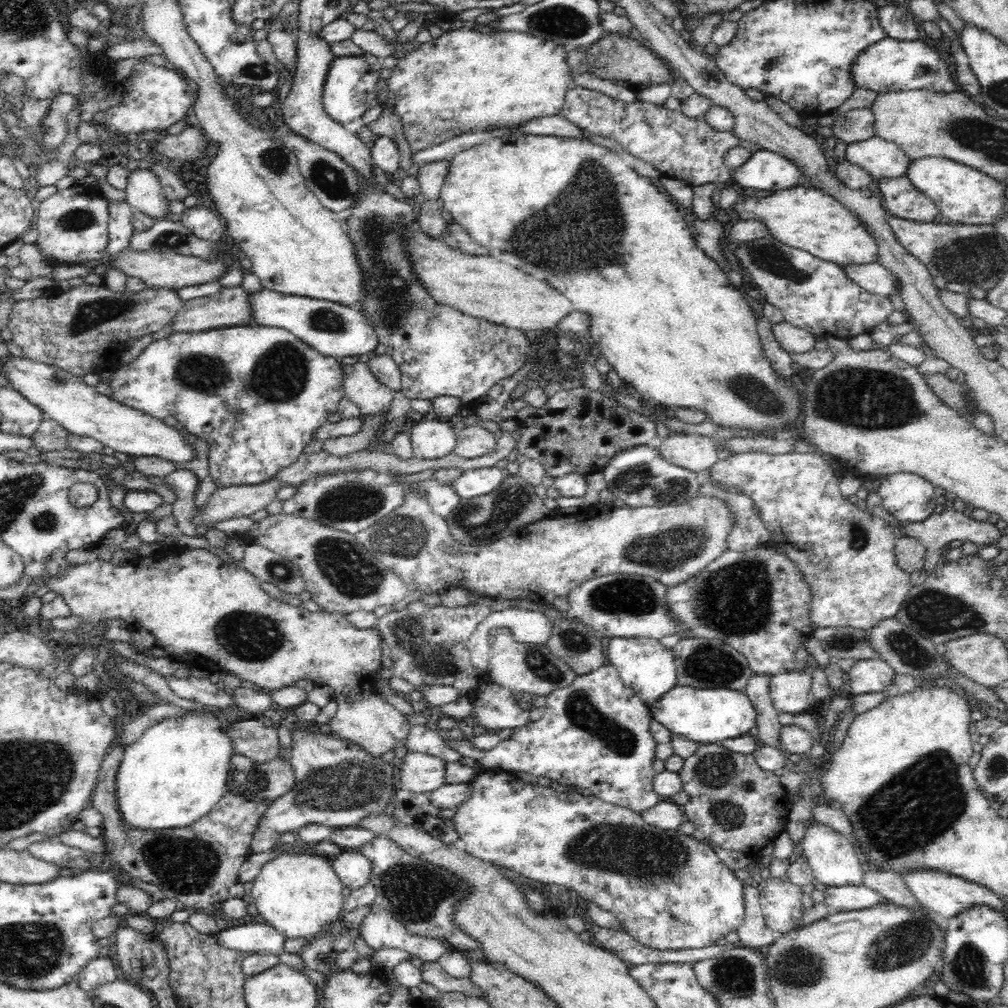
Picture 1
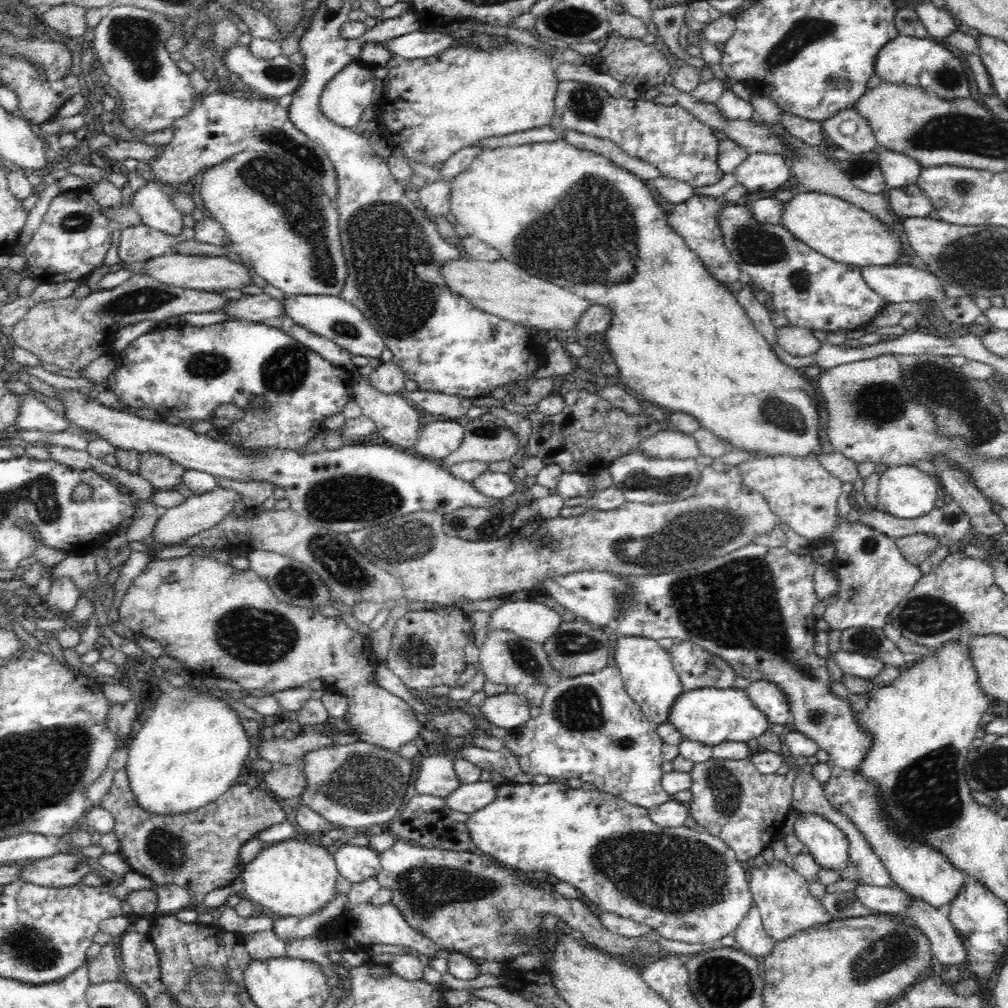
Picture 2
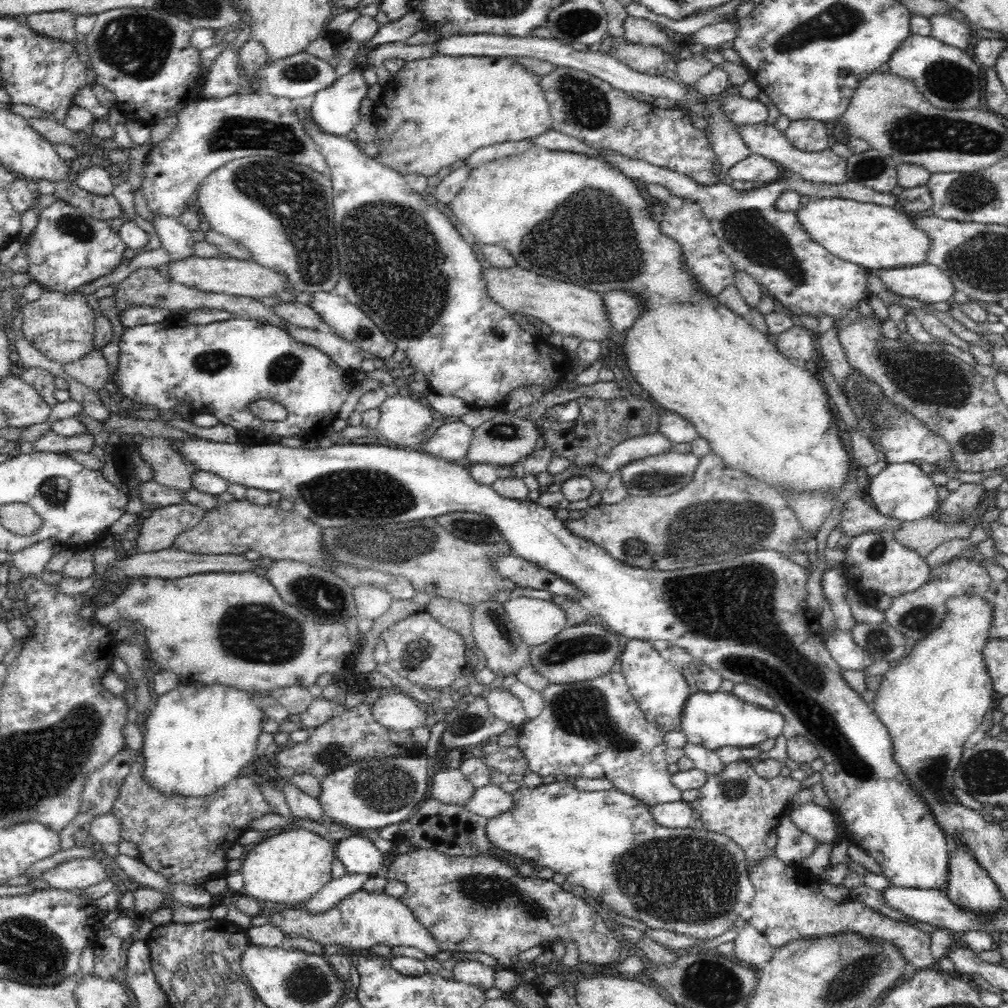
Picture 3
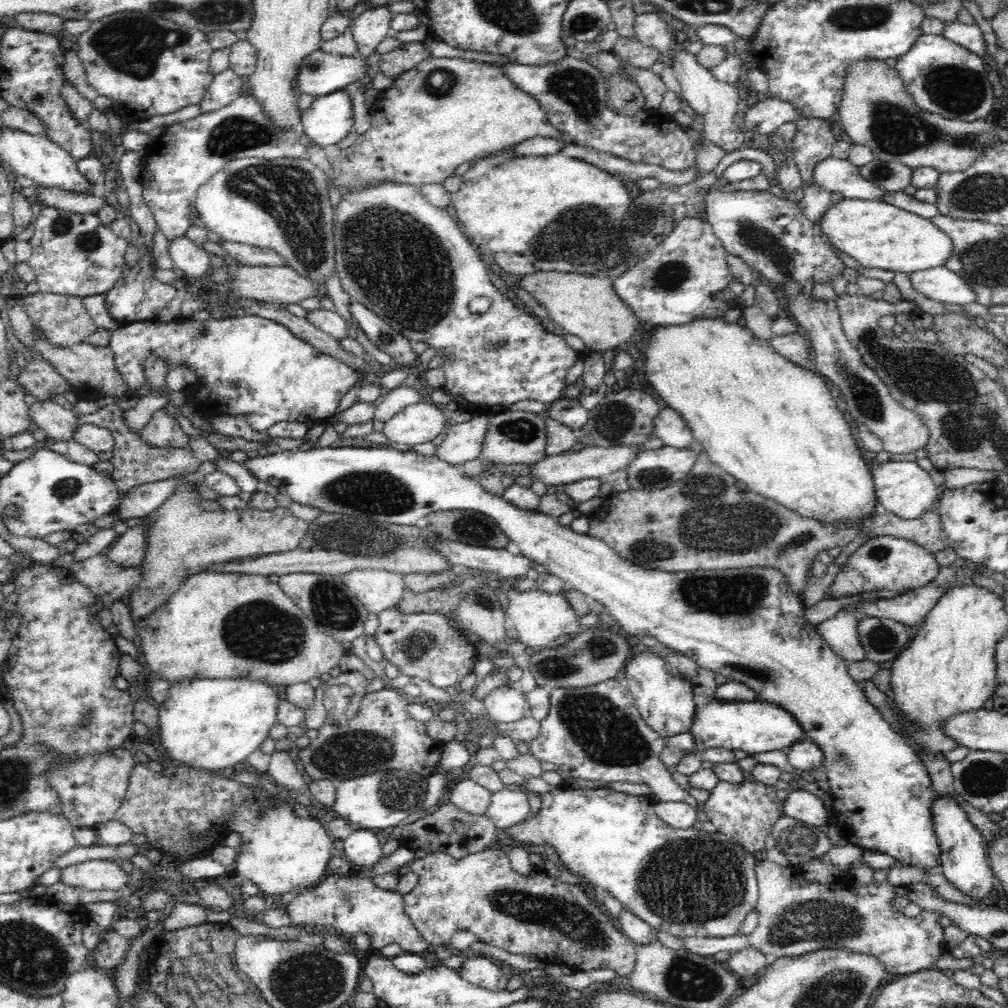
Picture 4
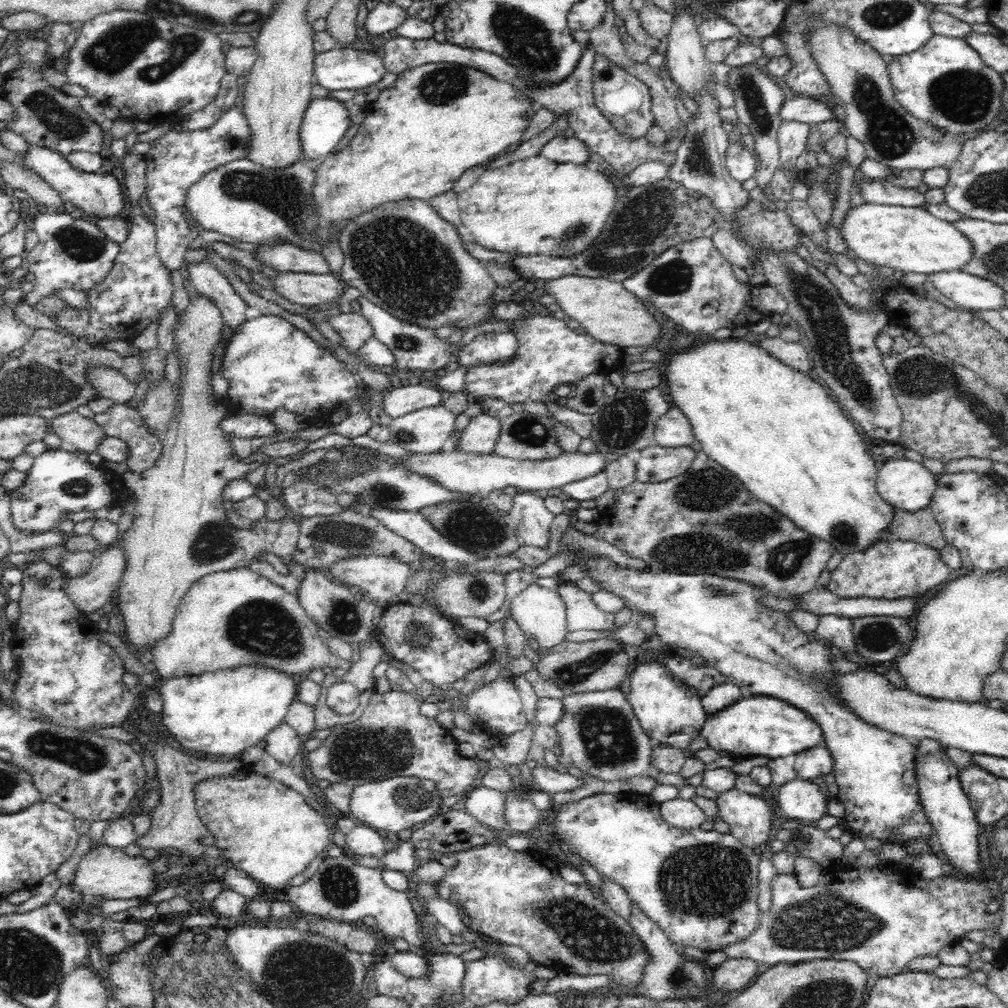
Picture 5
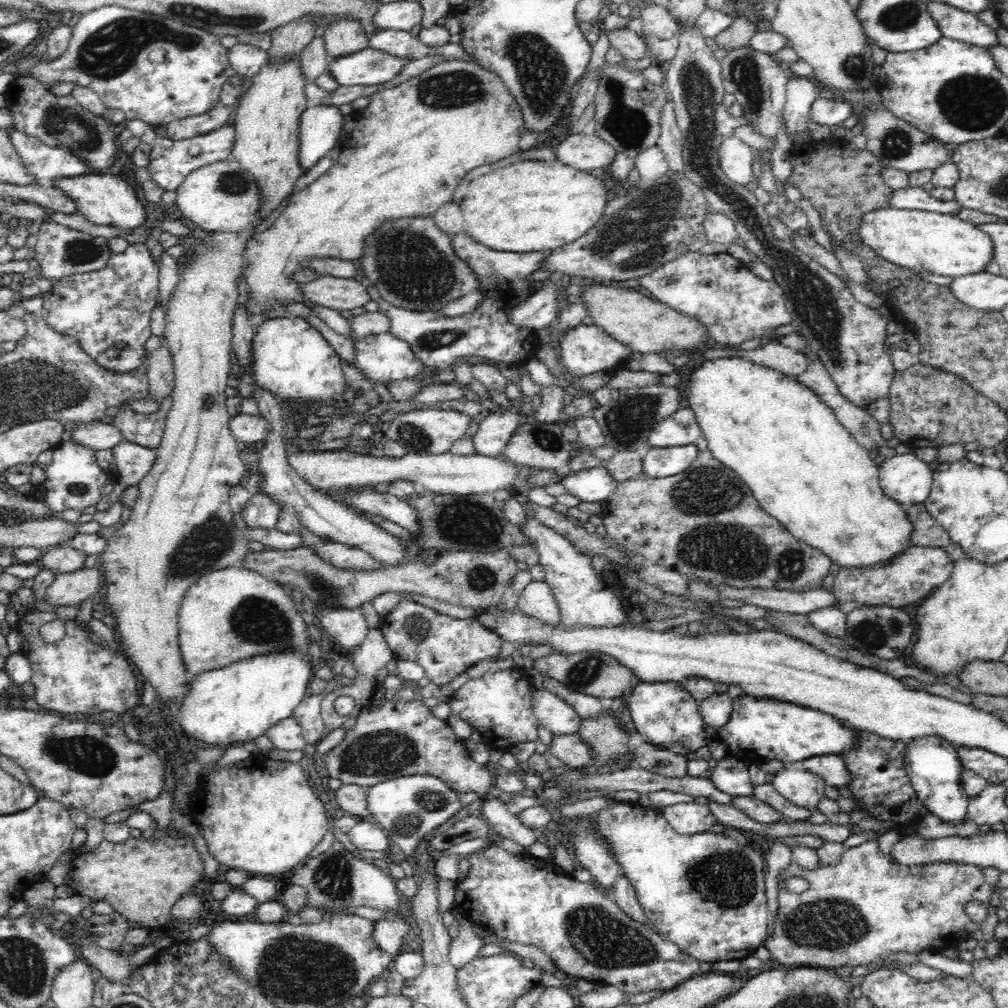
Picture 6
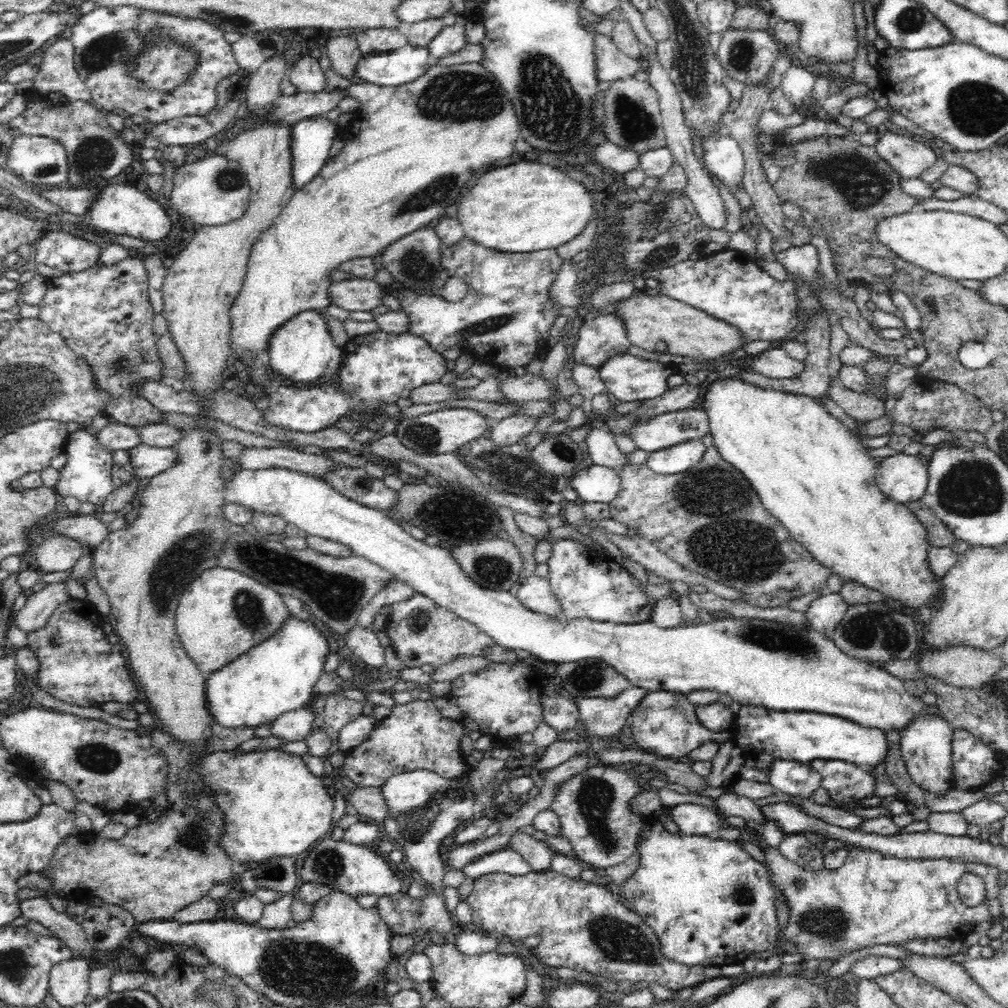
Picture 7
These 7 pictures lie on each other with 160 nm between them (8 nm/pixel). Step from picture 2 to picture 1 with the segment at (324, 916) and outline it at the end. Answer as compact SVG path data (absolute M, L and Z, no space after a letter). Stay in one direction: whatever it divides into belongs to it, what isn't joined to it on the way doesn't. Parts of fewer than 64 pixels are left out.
M242 923L222 929L215 934L216 941L224 947L238 952L267 952L280 954L283 951L285 936L266 923Z

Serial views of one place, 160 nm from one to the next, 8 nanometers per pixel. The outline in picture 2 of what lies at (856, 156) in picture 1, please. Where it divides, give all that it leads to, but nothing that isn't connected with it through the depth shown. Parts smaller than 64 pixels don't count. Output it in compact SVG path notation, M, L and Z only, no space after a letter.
M876 147L874 151L888 188L902 188L917 183L922 168L918 161L896 151L884 150L884 147Z

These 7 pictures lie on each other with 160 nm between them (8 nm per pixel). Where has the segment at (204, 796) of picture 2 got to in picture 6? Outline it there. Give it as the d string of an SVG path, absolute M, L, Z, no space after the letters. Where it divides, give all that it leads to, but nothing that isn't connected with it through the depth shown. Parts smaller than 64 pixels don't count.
M285 649L280 651L280 654L257 653L257 656L233 661L233 664L226 665L225 668L204 672L194 677L194 682L188 694L184 696L184 700L176 704L178 709L174 718L186 735L200 740L206 746L227 748L248 740L252 741L263 736L279 721L292 716L292 711L308 696L310 678L312 678L312 661L306 658L306 654L288 652L288 649Z

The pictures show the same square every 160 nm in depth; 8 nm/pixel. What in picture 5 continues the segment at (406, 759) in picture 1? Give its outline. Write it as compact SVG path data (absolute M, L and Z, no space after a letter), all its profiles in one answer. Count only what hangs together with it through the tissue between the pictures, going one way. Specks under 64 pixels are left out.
M477 784L472 792L466 794L465 811L486 826L506 832L510 830L504 818L506 794L499 790Z

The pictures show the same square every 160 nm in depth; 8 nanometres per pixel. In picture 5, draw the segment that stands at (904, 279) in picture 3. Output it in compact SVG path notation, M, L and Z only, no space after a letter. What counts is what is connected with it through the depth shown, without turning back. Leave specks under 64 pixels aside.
M960 270L927 275L927 279L940 294L953 300L962 309L981 311L1005 307L1003 288L983 277Z

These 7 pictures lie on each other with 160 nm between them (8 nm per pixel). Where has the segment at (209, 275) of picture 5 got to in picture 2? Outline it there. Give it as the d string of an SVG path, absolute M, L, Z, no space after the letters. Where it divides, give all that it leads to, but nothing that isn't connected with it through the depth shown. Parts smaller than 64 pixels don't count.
M148 181L146 186L134 192L130 207L140 216L144 225L172 236L180 236L184 227L183 215L156 181Z

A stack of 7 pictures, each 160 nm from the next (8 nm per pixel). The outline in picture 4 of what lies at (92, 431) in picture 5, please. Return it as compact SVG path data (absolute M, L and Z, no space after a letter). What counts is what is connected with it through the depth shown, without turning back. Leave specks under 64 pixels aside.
M28 394L25 400L33 420L34 427L42 428L54 441L68 442L72 440L75 428L79 425L78 415L54 401L33 402Z

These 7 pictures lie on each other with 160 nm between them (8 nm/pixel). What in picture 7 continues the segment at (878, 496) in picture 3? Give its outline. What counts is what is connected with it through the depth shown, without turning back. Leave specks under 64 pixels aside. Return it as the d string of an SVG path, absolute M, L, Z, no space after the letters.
M897 452L878 464L875 481L890 500L906 505L924 496L929 472L919 456Z

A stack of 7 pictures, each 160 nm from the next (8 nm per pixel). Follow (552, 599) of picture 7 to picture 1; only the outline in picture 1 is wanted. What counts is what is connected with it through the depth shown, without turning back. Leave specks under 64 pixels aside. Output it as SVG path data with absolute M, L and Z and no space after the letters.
M518 607L500 608L490 614L476 627L467 642L471 652L471 666L480 669L484 677L490 658L498 654L498 650L506 649L511 641L520 641L535 645L546 645L553 629L553 622L542 612Z

